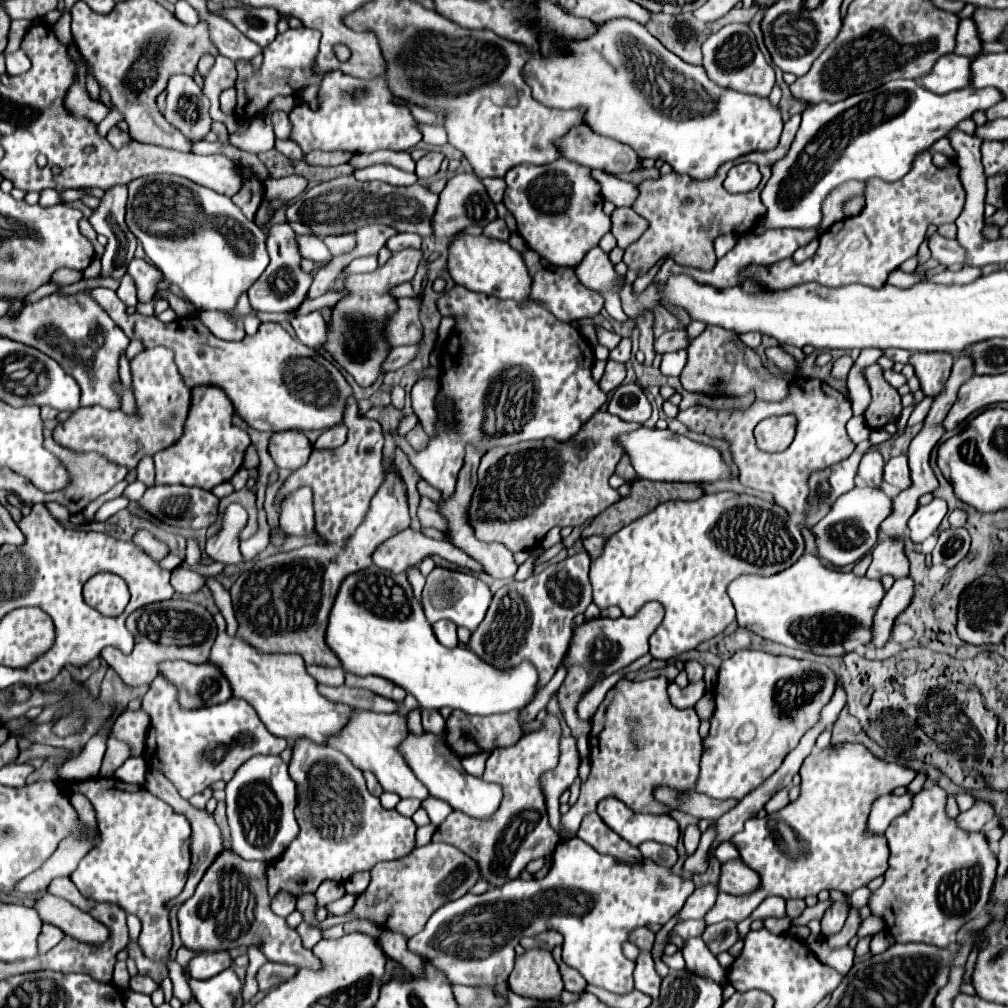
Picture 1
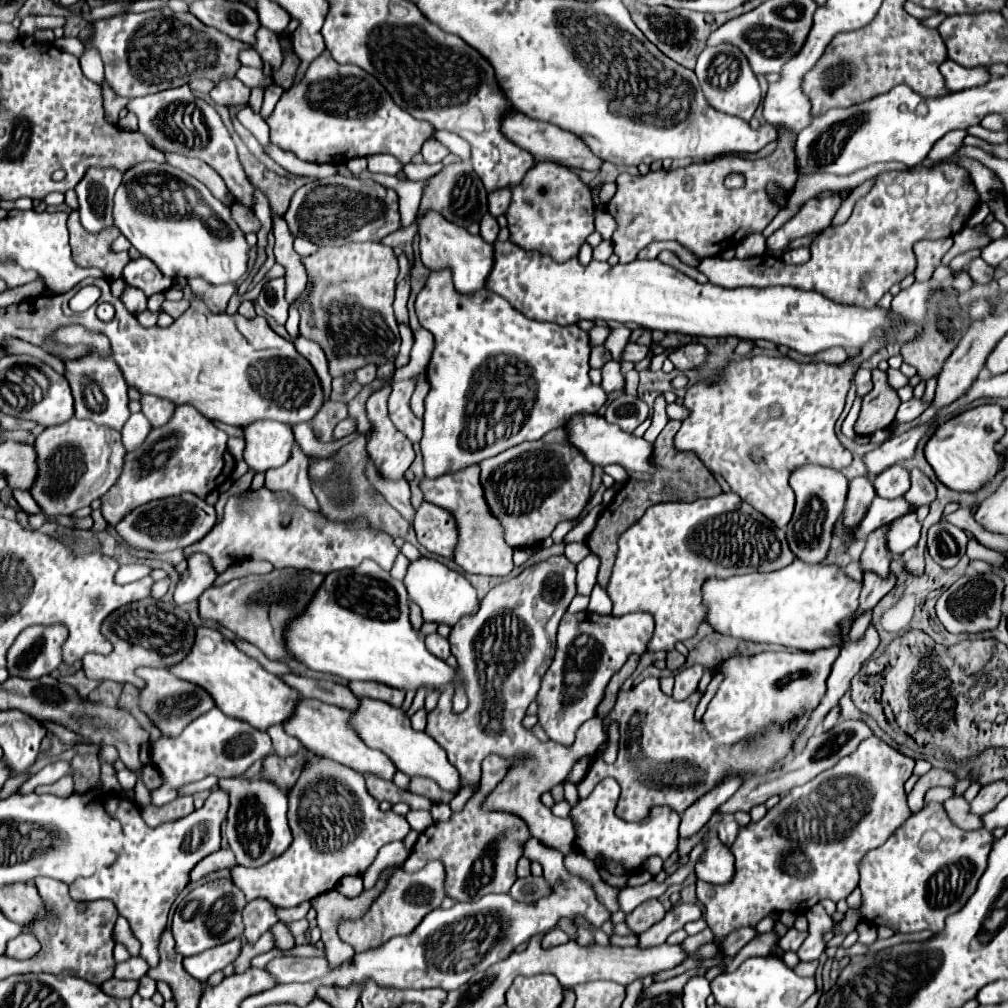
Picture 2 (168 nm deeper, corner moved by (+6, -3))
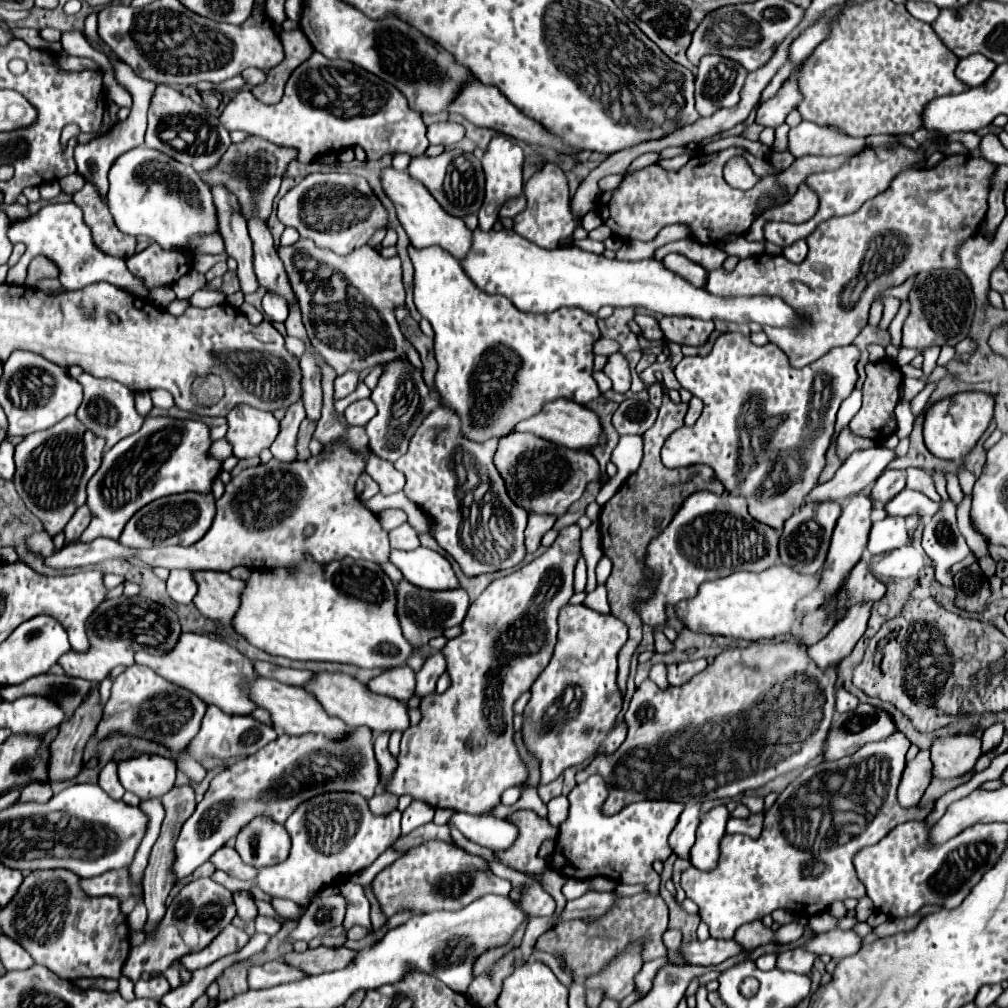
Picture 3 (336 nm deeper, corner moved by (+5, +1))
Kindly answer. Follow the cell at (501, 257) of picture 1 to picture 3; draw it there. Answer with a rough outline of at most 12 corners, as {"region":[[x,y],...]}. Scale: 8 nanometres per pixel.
{"region":[[384,167],[382,189],[414,247],[462,259],[472,231],[418,179]]}

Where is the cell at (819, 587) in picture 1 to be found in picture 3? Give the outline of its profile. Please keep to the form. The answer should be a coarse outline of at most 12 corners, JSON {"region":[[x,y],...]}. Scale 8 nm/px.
{"region":[[778,563],[704,583],[676,605],[686,629],[788,635],[818,577]]}

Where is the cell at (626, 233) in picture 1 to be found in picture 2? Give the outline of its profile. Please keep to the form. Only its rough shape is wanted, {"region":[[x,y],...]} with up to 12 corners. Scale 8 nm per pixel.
{"region":[[605,209],[595,211],[595,231],[611,239],[617,221]]}

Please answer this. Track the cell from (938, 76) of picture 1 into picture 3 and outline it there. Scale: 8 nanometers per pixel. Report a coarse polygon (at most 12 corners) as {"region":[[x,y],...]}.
{"region":[[984,55],[960,59],[956,77],[970,87],[990,79],[996,63]]}

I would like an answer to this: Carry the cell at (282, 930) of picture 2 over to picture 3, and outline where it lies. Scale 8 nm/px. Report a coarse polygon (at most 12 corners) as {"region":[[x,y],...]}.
{"region":[[266,915],[256,917],[256,933],[276,935],[280,921]]}

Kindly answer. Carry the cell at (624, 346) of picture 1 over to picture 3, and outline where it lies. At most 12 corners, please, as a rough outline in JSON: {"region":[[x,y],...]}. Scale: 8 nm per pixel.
{"region":[[662,317],[668,341],[700,347],[708,343],[714,321]]}

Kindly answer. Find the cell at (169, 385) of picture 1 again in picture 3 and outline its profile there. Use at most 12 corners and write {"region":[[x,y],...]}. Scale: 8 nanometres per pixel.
{"region":[[74,415],[16,445],[12,483],[56,537],[102,463]]}

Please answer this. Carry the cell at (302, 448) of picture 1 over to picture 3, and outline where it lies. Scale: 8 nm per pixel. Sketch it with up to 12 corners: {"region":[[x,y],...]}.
{"region":[[238,405],[226,439],[238,459],[260,455],[280,431],[272,413]]}

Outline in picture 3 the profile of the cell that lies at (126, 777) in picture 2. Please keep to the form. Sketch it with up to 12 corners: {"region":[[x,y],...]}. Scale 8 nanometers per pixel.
{"region":[[158,755],[118,763],[126,791],[148,801],[174,787],[176,763]]}

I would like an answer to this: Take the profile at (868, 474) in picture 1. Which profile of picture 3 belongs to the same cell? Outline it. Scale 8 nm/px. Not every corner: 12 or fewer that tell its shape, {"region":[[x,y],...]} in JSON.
{"region":[[870,497],[842,501],[820,585],[796,605],[824,607],[866,549]]}

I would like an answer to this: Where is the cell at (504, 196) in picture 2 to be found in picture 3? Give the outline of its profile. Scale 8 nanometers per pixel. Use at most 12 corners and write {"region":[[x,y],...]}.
{"region":[[526,197],[510,199],[500,209],[500,217],[516,217],[526,209]]}

